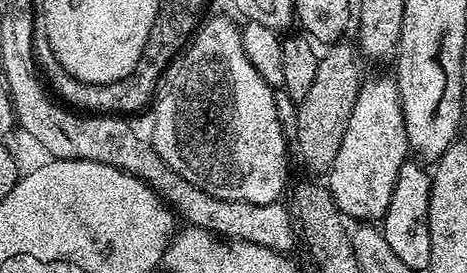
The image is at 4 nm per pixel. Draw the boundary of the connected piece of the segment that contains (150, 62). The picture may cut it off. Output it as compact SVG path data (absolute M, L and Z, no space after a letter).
M48 47L35 48L34 55L43 78L56 94L57 100L86 115L131 115L130 113L140 112L145 105L147 108L158 92L158 81L162 78L162 72L174 60L170 53L142 53L140 63L136 63L134 70L124 75L124 79L107 85L89 85L66 73L60 59L56 59L56 55Z

